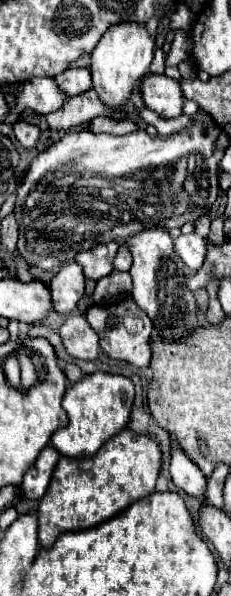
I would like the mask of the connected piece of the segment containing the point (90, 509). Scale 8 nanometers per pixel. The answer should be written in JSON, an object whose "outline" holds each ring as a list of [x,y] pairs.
{"outline":[[[130,428],[108,440],[90,460],[60,456],[50,486],[38,506],[40,544],[50,548],[62,532],[94,528],[124,512],[134,500],[150,496],[154,492],[160,466],[162,452],[158,442],[146,434],[136,436]]]}

